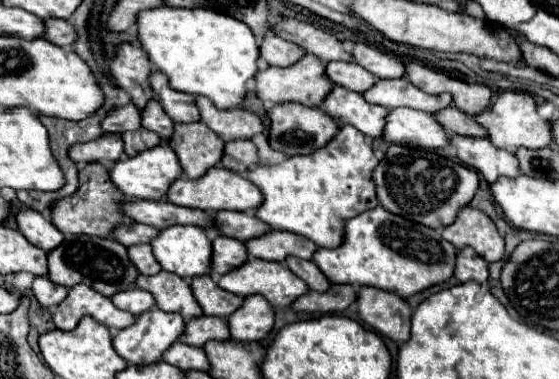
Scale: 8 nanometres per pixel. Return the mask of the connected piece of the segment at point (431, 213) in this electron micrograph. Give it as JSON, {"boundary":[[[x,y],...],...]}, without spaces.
{"boundary":[[[391,145],[385,159],[375,167],[373,181],[377,199],[387,211],[431,229],[439,229],[453,223],[457,211],[469,205],[479,187],[479,173],[427,149]]]}

